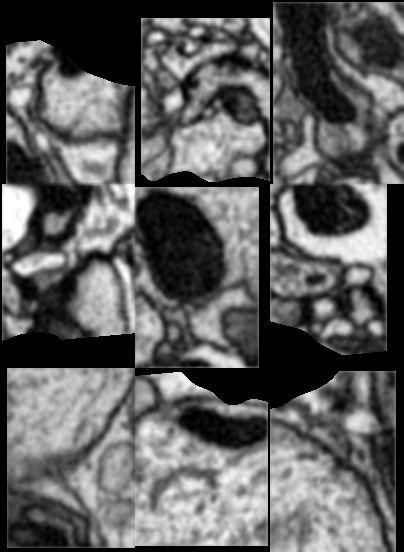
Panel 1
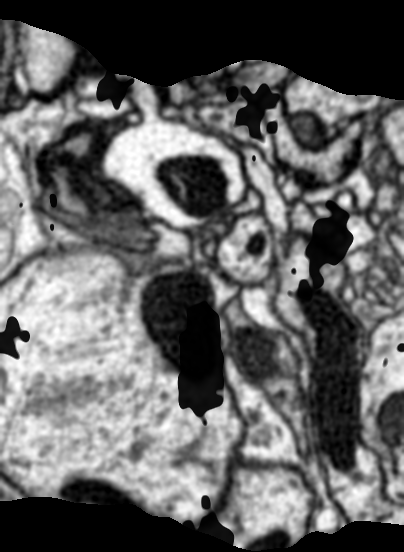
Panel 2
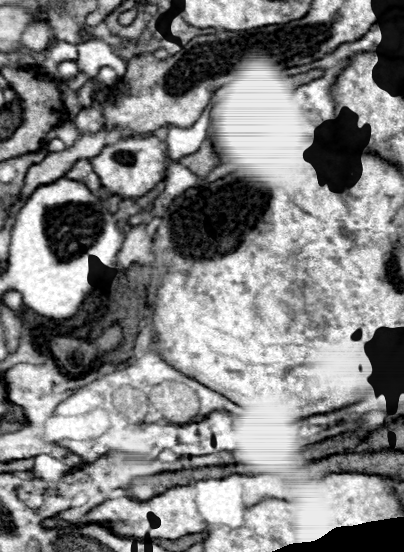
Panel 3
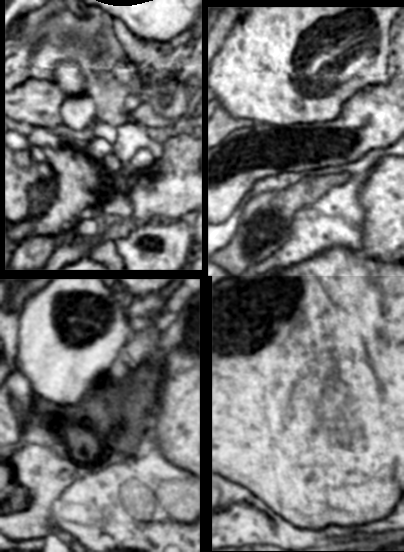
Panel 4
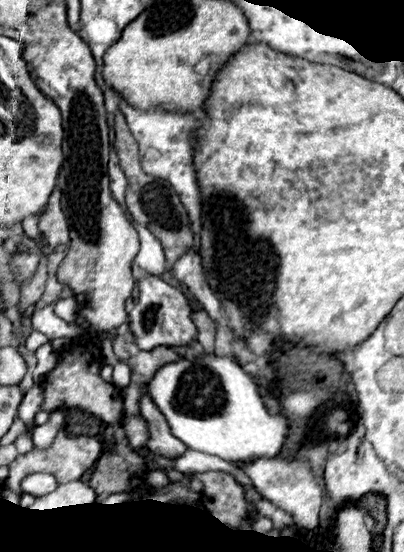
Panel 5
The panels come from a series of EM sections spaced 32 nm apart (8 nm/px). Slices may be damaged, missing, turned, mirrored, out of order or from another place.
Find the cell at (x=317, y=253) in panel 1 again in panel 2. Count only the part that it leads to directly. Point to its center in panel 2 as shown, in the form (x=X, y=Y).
(x=184, y=176)

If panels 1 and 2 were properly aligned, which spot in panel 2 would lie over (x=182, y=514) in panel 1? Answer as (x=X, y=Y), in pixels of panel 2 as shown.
(x=174, y=417)

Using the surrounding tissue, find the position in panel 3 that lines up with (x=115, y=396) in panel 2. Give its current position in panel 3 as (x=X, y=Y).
(x=300, y=263)

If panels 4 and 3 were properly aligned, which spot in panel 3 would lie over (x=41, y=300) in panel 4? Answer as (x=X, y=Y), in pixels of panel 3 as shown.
(x=29, y=213)

